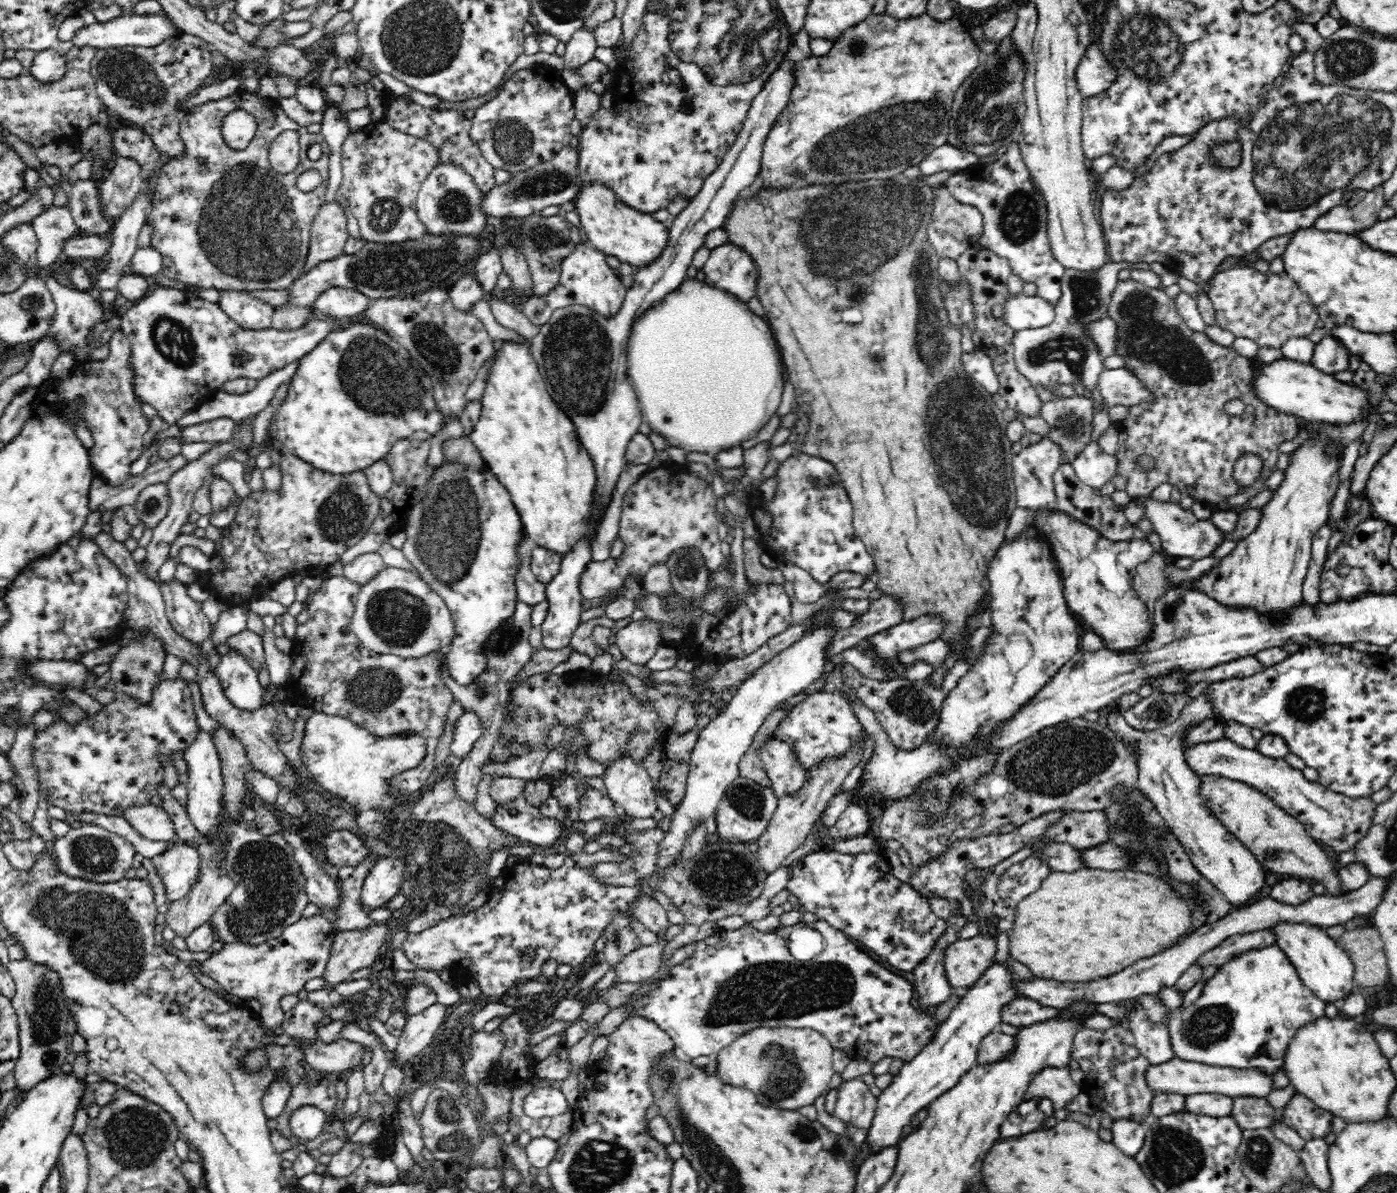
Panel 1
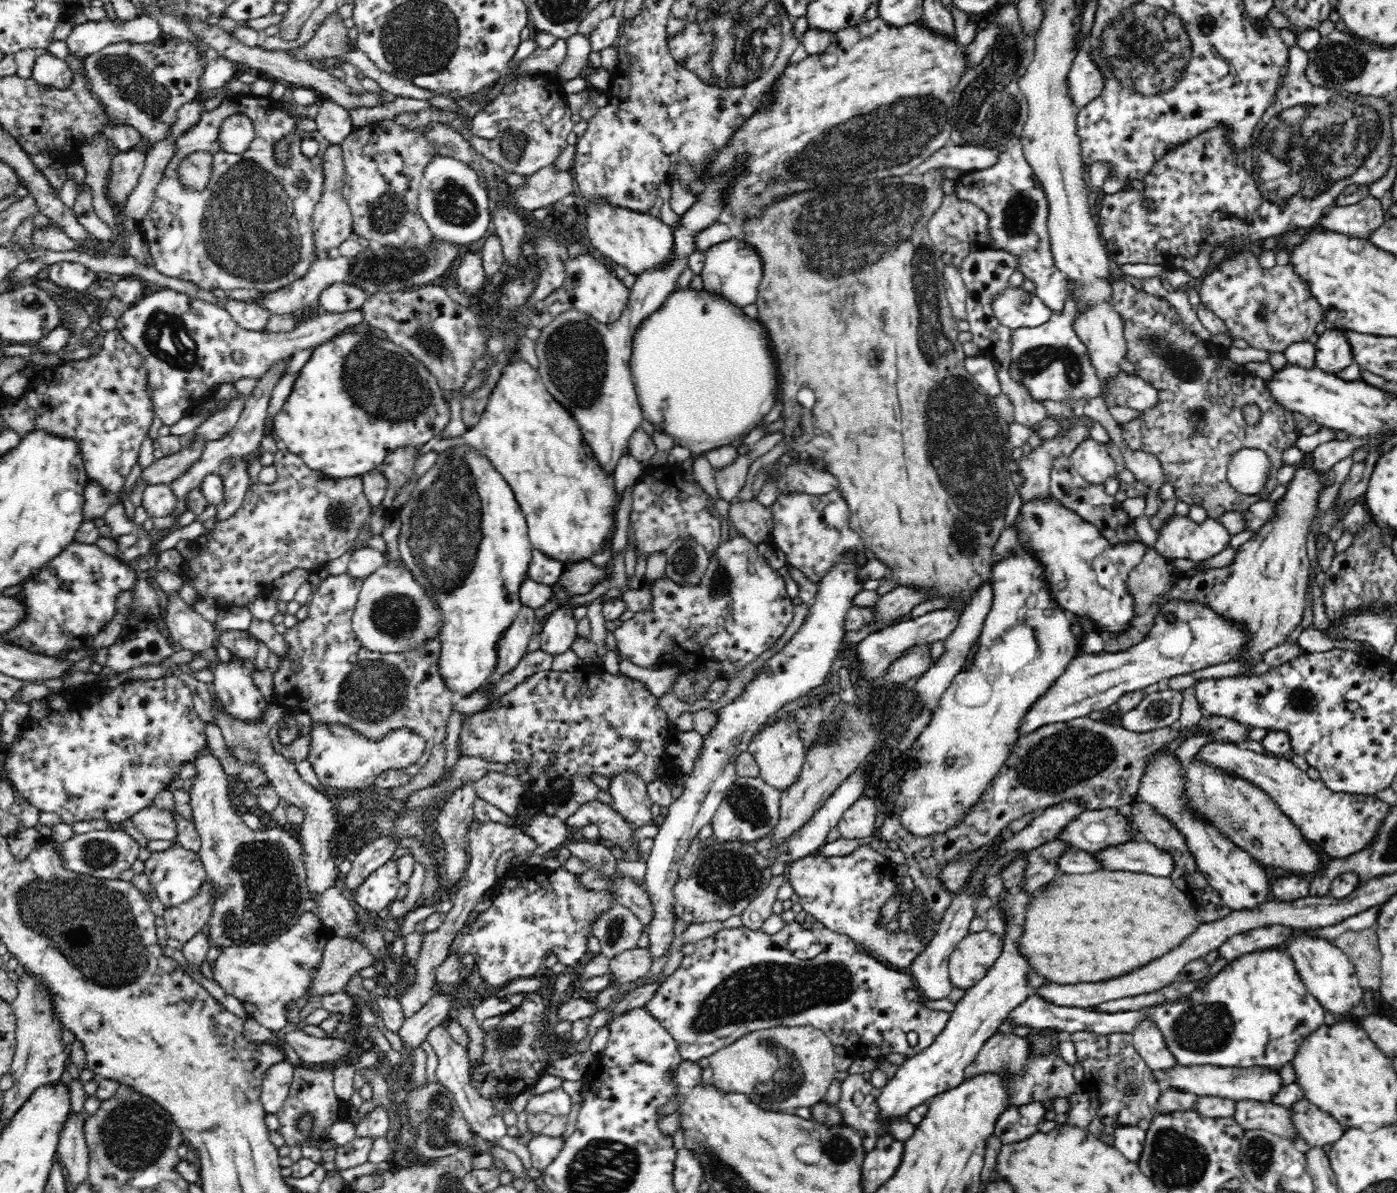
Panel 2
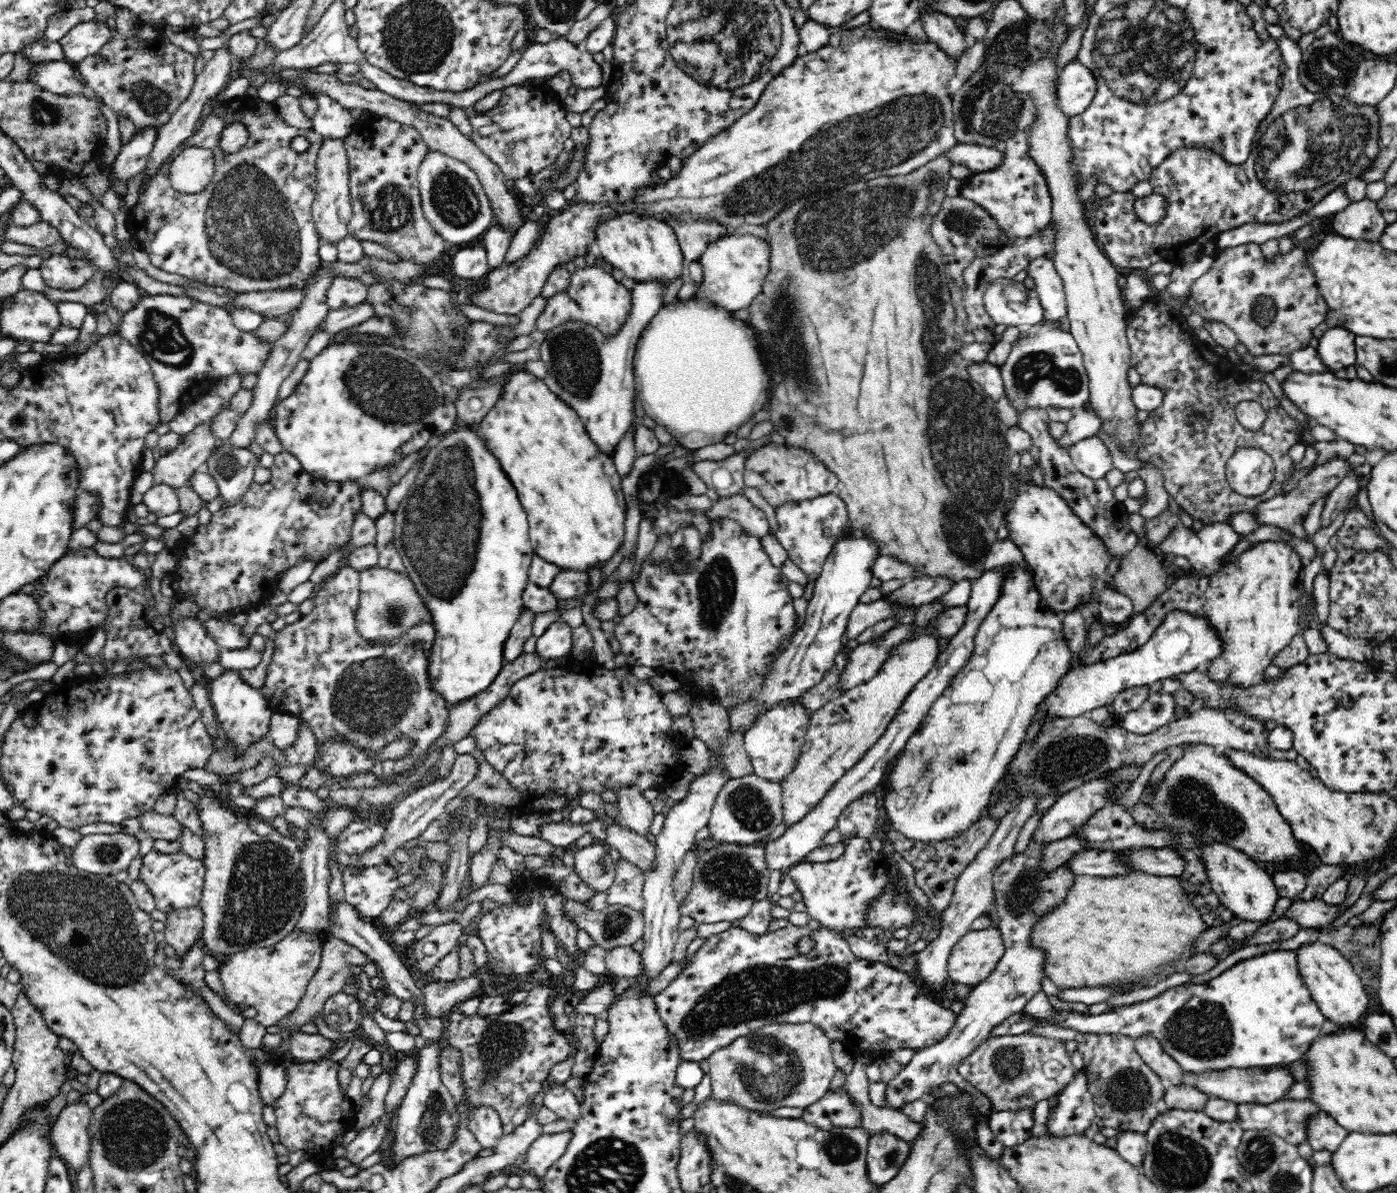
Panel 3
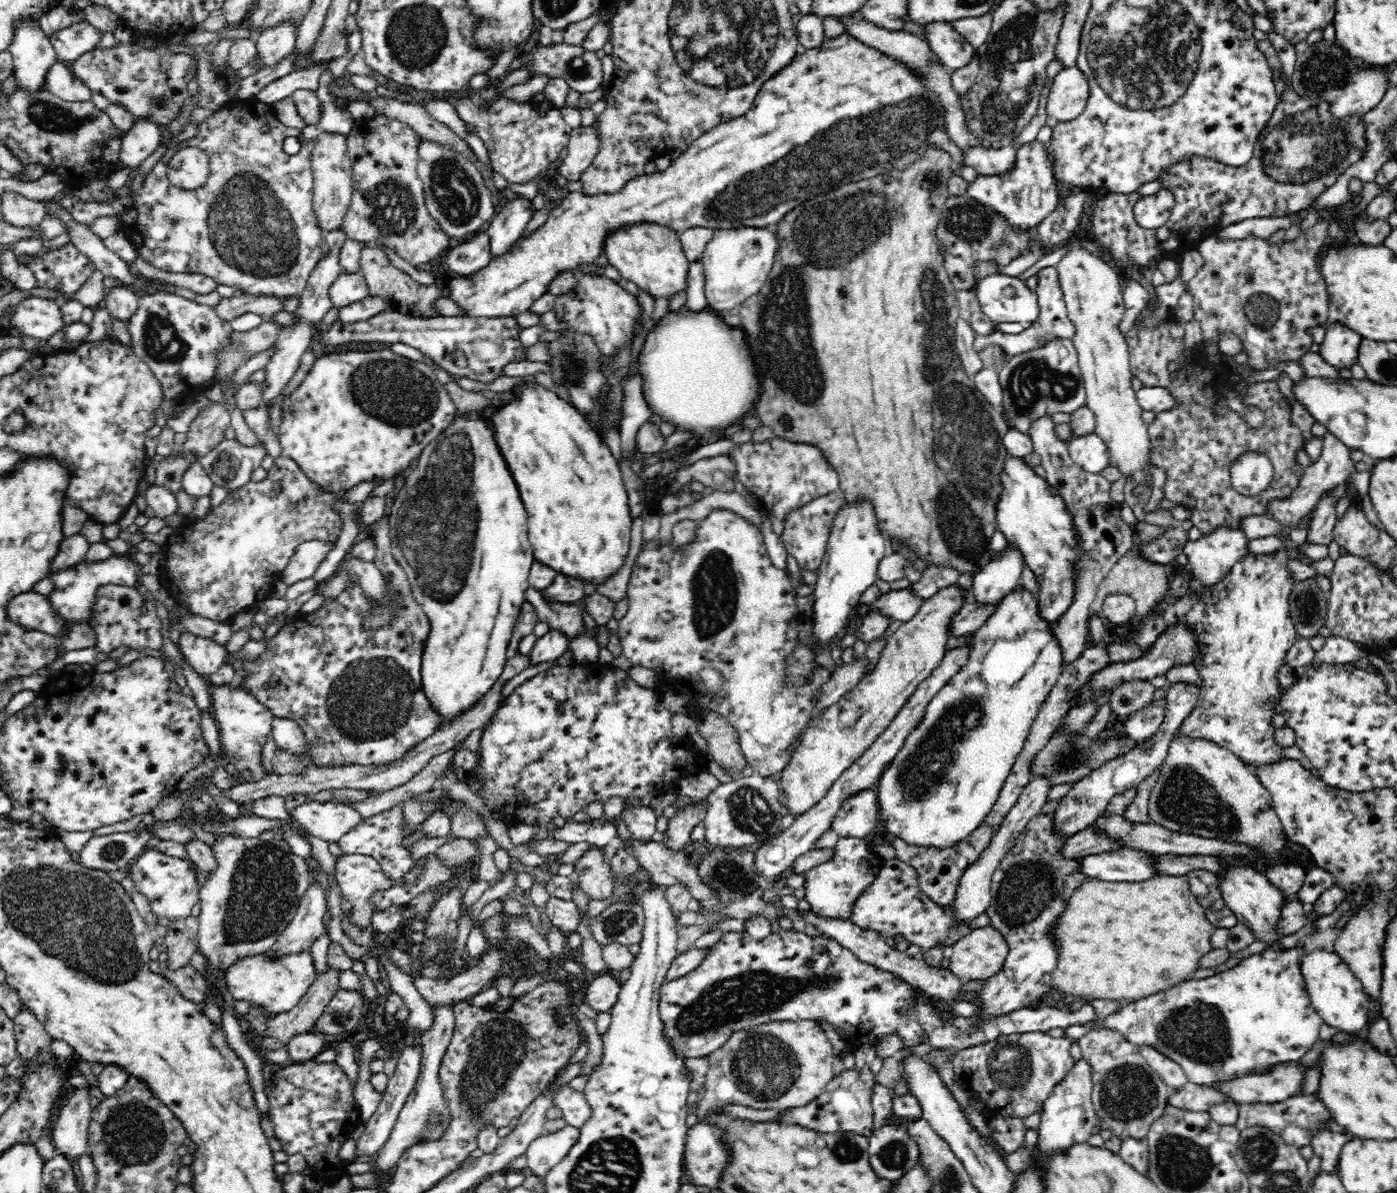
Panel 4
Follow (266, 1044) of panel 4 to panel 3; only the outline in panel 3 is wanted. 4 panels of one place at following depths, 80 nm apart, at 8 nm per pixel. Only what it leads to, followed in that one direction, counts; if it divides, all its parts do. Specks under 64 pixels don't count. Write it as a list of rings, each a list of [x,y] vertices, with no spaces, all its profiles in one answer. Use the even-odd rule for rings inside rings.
[[[330,935],[330,938],[323,944],[323,954],[318,971],[308,983],[306,992],[300,999],[298,1007],[292,1013],[284,1016],[278,1027],[293,1030],[294,1032],[302,1029],[310,1029],[312,1018],[316,1018],[318,1014],[322,1014],[323,1004],[326,1002],[326,999],[342,991],[342,987],[346,984],[348,976],[352,975],[352,966],[363,968],[370,962],[372,962],[371,959],[364,952],[358,951],[356,946]]]

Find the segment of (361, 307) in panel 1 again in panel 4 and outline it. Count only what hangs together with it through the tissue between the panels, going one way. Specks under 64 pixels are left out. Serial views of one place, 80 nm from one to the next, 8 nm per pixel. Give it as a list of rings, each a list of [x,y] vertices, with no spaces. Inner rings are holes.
[[[343,272],[329,288],[333,307],[342,308],[369,296],[364,274]]]

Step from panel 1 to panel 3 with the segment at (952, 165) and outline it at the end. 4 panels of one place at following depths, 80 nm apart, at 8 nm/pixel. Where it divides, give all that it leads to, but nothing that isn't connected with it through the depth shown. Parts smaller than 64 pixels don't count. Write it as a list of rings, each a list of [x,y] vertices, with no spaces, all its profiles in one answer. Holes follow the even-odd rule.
[[[957,142],[942,152],[941,156],[951,164],[964,166],[977,173],[996,168],[1002,162],[1003,152],[994,147]]]

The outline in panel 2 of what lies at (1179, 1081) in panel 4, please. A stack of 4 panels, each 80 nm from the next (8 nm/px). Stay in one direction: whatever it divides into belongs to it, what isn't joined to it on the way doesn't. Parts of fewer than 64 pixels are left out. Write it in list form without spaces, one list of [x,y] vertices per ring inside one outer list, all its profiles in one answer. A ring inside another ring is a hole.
[[[1144,1017],[1134,1028],[1133,1045],[1140,1056],[1154,1069],[1165,1069],[1175,1065],[1177,1060],[1166,1046],[1162,1030],[1152,1017]]]

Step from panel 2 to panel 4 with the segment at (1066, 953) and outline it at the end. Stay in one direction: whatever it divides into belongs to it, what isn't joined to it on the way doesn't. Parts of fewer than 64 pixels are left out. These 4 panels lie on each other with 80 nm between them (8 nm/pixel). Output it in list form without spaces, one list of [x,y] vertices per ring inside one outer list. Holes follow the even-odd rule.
[[[1152,875],[1134,882],[1110,882],[1089,877],[1074,890],[1068,906],[1048,930],[1058,957],[1051,983],[1068,999],[1092,995],[1099,999],[1135,1001],[1186,981],[1184,976],[1194,973],[1200,956],[1213,949],[1210,941],[1213,930],[1204,917],[1204,909],[1190,893],[1186,875]]]

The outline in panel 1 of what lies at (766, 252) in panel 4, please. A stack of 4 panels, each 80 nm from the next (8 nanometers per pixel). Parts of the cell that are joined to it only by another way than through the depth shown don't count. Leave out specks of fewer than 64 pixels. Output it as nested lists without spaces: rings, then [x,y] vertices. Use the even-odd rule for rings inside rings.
[[[726,243],[711,250],[702,268],[706,283],[726,289],[748,302],[756,296],[757,268],[744,250]]]

